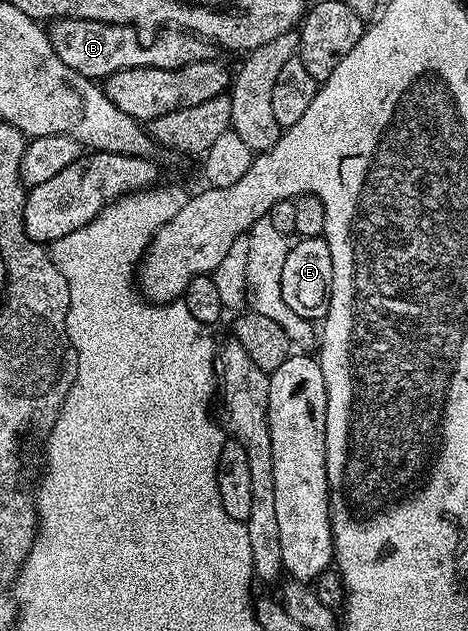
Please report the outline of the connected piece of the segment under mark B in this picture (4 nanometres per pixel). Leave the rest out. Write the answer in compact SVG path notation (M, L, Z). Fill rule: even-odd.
M55 18L49 23L48 33L50 43L68 64L80 76L91 80L105 80L110 74L117 70L127 70L128 68L180 68L184 64L193 62L205 62L211 57L211 43L202 41L195 34L187 34L173 28L167 28L151 37L150 42L145 46L143 39L137 30L131 26L121 26L120 24L108 24L107 22L97 22L96 20L76 20L75 18Z

